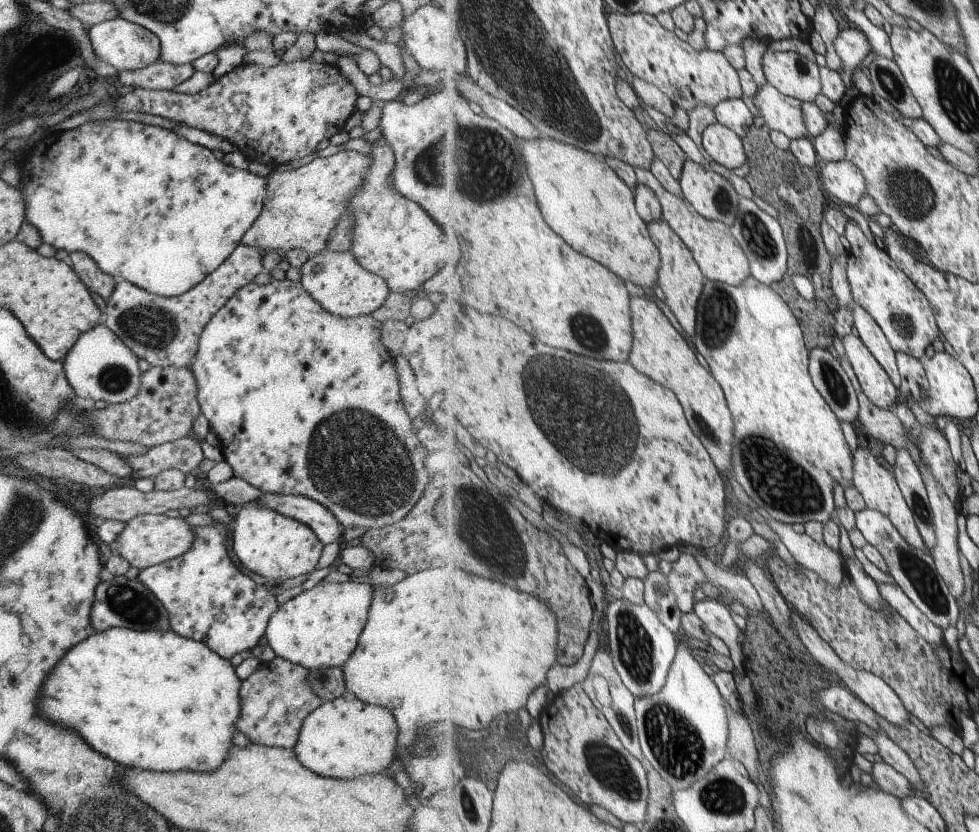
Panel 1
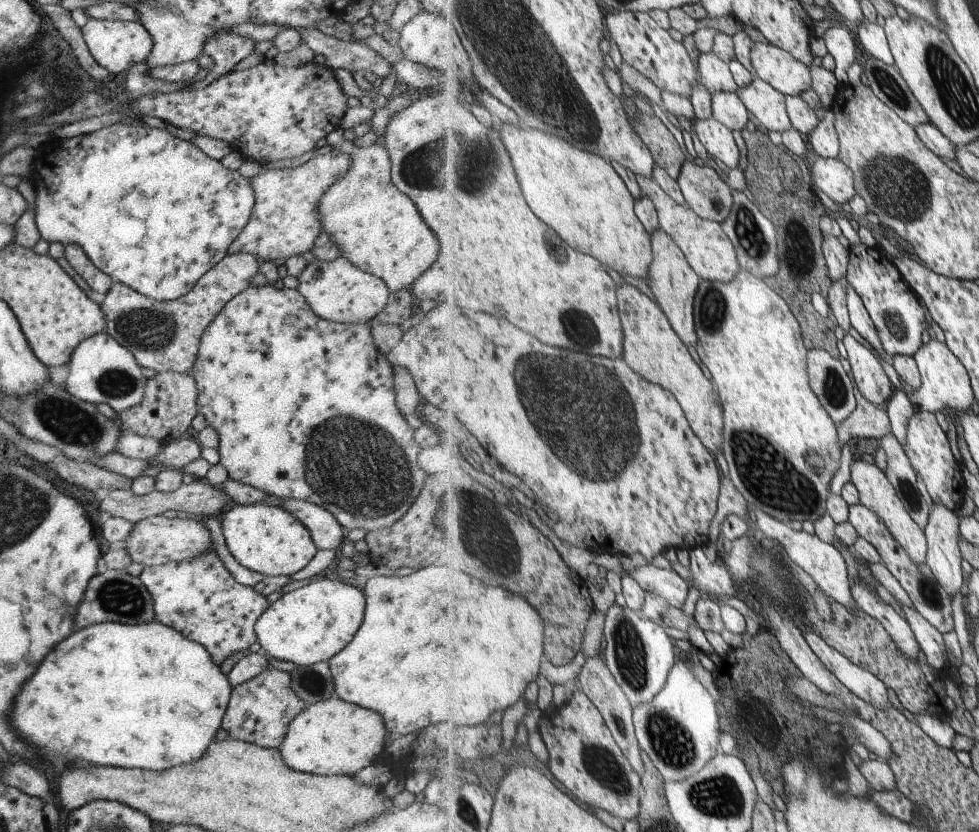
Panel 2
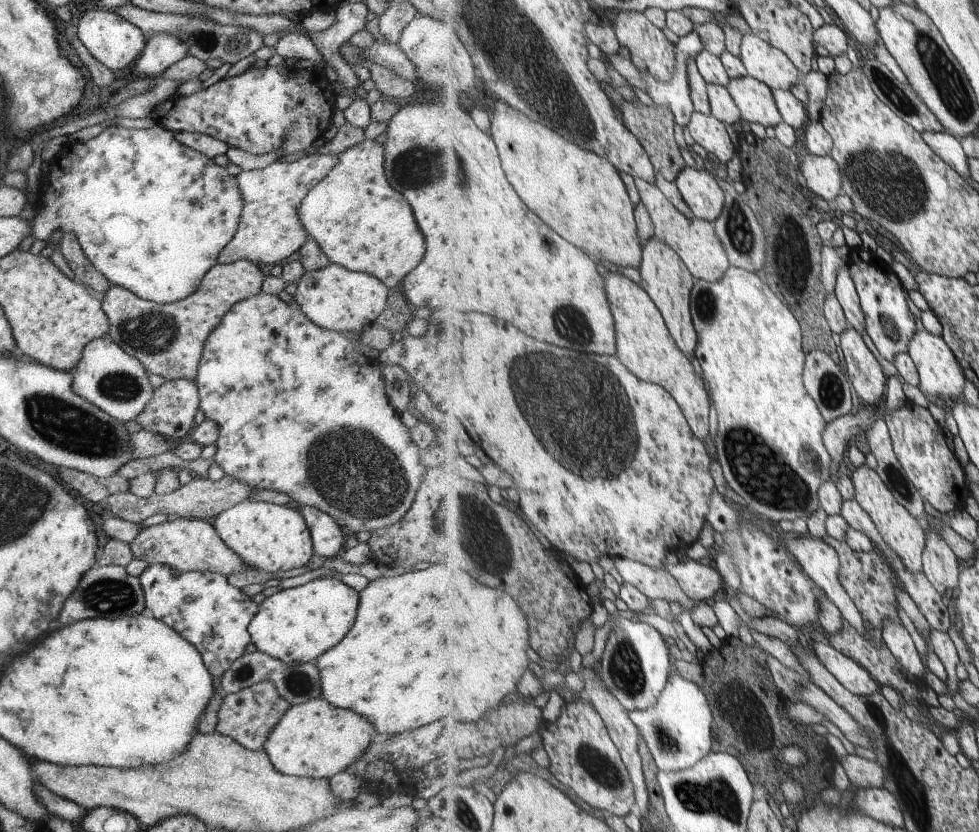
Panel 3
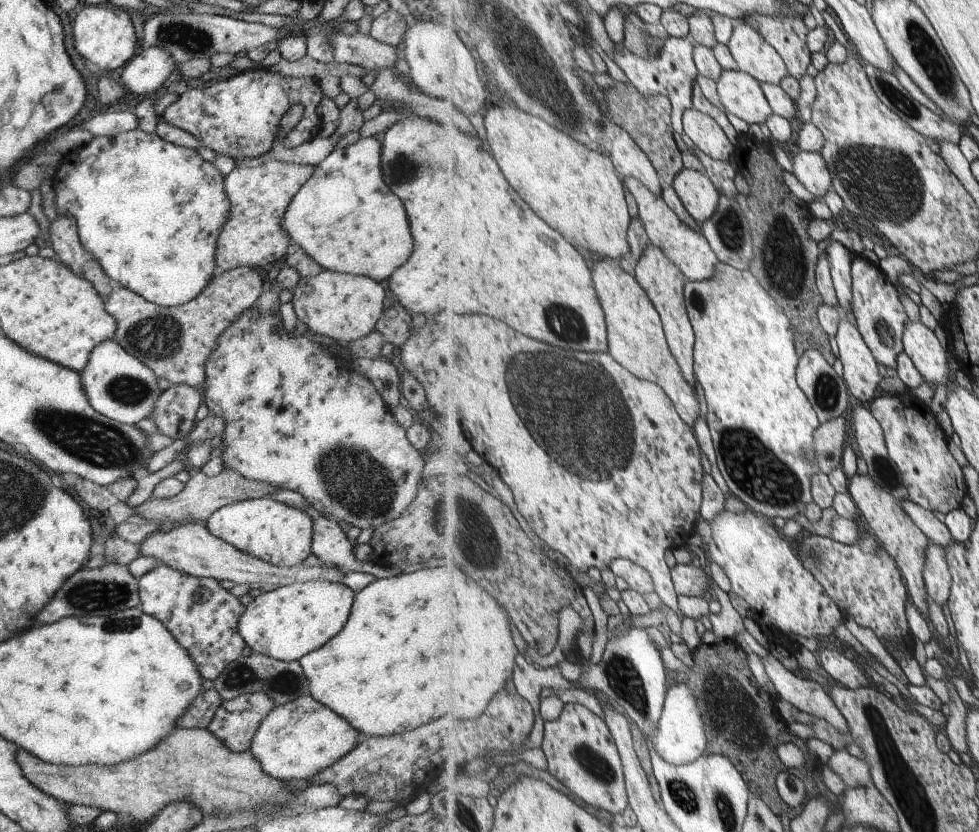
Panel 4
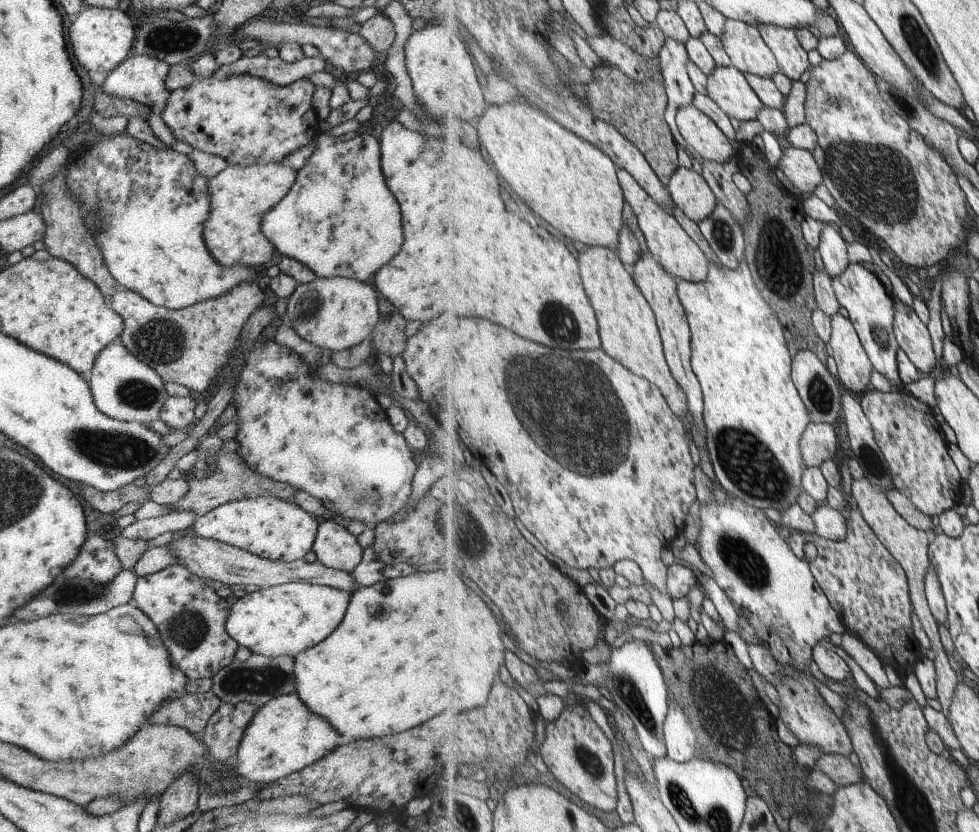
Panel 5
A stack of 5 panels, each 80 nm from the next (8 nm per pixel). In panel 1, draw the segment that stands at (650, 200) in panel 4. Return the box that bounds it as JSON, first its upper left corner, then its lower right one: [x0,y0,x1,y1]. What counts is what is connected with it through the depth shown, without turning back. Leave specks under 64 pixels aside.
[634,167,752,287]

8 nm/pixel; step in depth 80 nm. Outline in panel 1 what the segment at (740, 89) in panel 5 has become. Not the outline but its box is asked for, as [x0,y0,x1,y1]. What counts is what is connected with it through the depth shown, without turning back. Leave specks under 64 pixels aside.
[753,83,809,140]

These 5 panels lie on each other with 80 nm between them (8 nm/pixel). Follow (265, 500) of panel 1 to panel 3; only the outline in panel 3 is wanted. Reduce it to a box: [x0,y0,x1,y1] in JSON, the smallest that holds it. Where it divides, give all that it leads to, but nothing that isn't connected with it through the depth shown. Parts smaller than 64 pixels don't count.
[298,505,344,557]

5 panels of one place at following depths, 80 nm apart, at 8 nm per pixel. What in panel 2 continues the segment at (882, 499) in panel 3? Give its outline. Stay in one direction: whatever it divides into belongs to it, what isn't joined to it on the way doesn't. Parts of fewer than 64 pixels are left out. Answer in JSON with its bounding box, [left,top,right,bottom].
[851,457,928,564]

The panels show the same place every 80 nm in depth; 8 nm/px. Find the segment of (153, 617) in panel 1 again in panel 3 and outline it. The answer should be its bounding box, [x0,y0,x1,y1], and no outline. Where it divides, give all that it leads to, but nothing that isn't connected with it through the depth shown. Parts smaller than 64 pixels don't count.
[59,565,146,626]

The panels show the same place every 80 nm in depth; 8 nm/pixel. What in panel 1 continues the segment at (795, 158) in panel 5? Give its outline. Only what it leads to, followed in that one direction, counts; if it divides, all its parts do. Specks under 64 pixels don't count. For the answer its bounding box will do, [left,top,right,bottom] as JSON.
[817,158,868,207]

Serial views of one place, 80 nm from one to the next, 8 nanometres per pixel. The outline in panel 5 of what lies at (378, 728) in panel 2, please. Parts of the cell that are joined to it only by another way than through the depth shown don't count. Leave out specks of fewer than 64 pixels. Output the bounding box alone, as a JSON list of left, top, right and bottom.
[232,693,342,784]

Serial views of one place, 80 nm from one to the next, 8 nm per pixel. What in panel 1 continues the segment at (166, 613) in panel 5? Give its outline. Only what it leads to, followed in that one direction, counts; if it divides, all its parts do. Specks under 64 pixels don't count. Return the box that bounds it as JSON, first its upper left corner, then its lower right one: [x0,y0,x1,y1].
[136,522,277,660]

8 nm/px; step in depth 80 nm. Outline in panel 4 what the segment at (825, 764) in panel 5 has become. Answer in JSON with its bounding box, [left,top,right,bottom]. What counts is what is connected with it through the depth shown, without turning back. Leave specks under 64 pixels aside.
[826,749,874,788]

